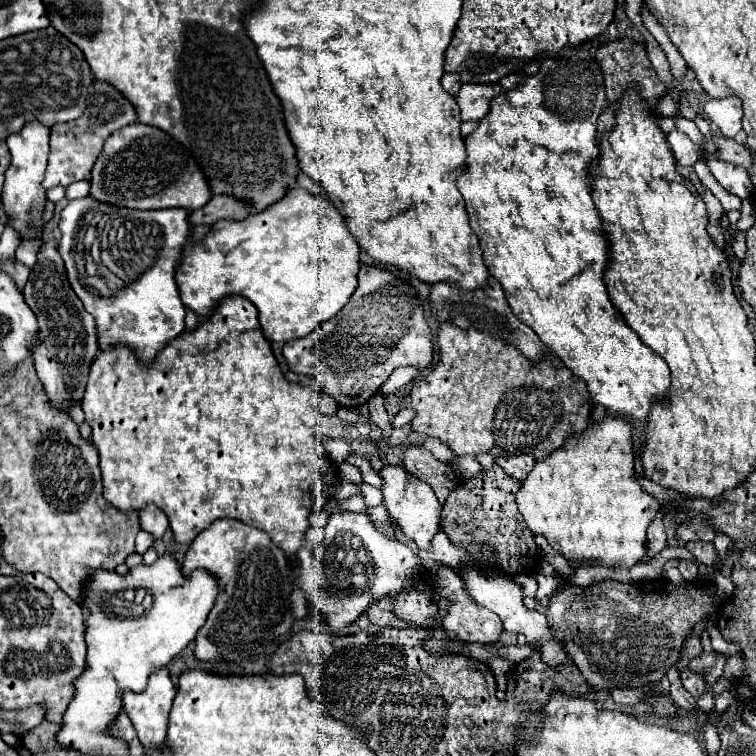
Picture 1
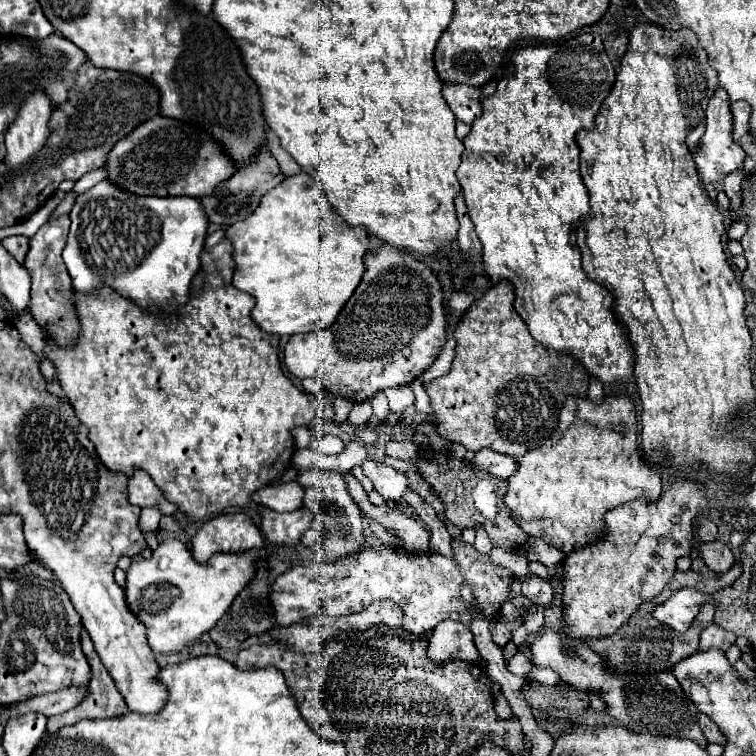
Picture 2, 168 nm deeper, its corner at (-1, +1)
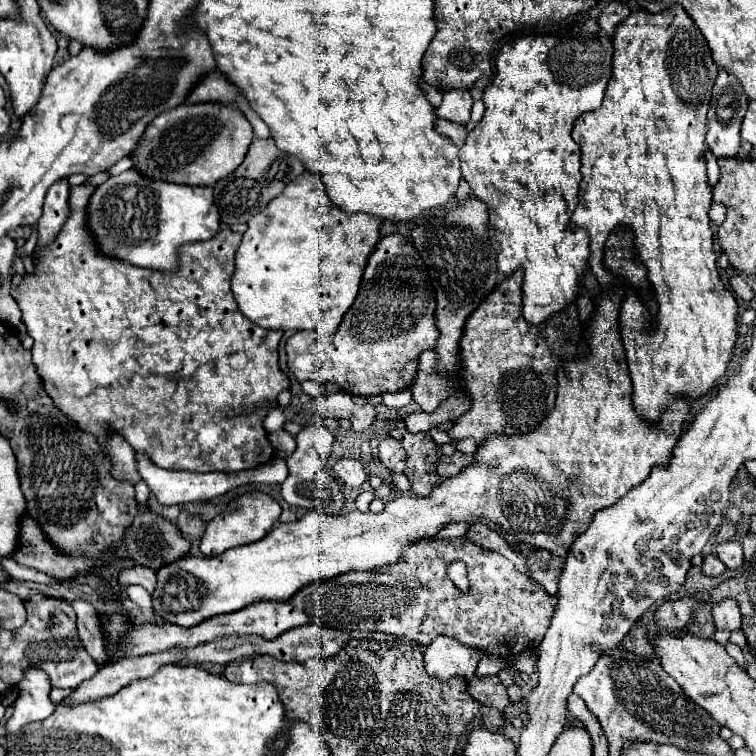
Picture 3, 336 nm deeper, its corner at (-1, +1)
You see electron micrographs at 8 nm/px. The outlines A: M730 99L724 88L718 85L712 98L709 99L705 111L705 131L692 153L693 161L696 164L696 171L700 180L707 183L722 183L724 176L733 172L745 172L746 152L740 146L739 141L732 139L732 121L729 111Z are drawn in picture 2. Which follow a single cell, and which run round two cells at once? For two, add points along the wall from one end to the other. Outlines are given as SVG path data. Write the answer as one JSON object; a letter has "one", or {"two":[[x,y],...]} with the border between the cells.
{"A":"one"}

